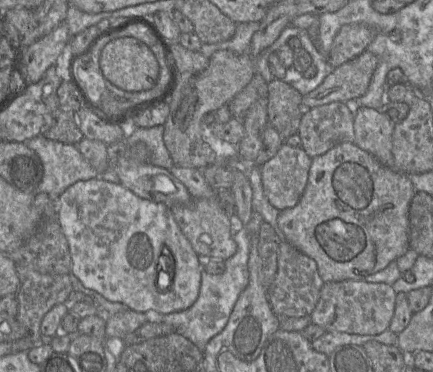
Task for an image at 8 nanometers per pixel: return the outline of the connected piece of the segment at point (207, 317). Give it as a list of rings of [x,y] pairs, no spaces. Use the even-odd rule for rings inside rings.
[[[252,213],[251,220],[245,227],[243,226],[235,227],[235,230],[233,231],[233,239],[237,244],[237,250],[235,254],[229,259],[224,261],[225,270],[223,273],[213,275],[207,273],[205,270],[202,271],[199,296],[196,302],[190,308],[179,312],[169,313],[164,316],[157,316],[158,319],[162,319],[163,323],[171,325],[176,333],[181,334],[185,338],[189,339],[202,352],[205,350],[208,342],[225,328],[239,295],[248,285],[249,282],[248,258],[249,258],[249,250],[250,250],[250,239],[251,239],[251,235],[257,235],[257,247],[258,247],[259,228],[262,222],[263,219],[260,214]]]

